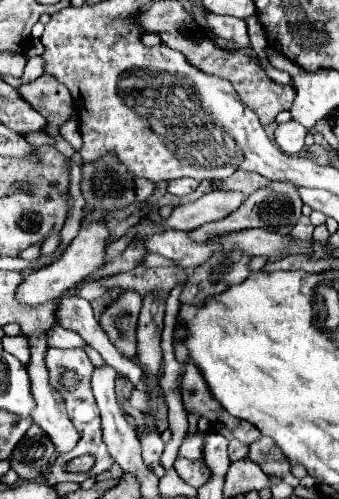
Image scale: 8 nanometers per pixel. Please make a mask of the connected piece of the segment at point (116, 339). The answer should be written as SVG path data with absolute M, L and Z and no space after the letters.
M125 291L107 311L101 315L101 329L109 335L109 341L125 357L137 355L137 319L141 311L141 295Z

